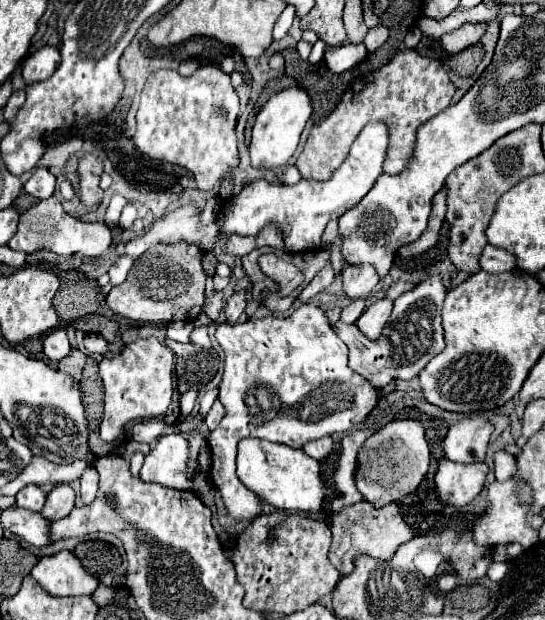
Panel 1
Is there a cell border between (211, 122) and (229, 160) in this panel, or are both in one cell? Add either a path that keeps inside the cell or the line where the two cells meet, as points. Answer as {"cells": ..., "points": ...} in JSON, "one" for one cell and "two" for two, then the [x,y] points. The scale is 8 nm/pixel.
{"cells":"one","points":[[219,141]]}

